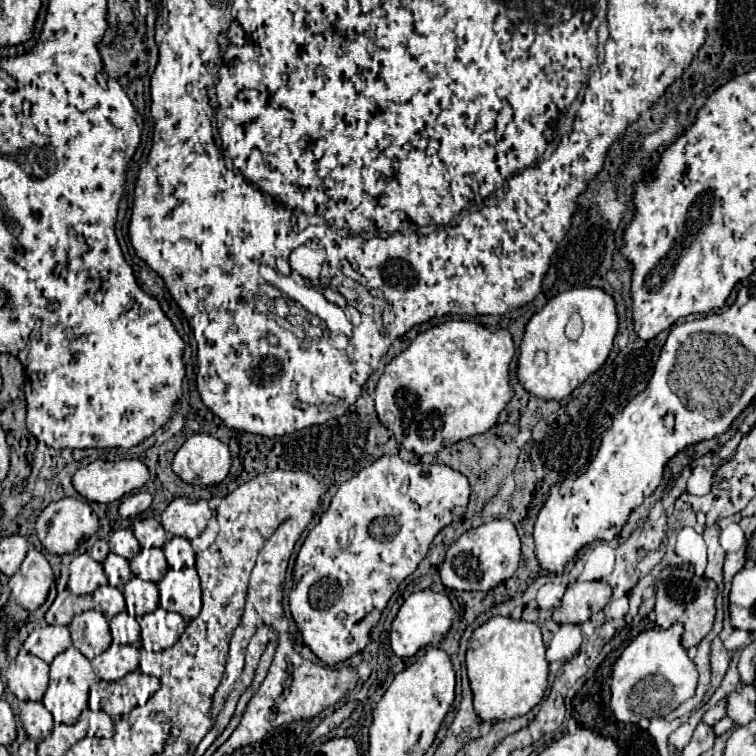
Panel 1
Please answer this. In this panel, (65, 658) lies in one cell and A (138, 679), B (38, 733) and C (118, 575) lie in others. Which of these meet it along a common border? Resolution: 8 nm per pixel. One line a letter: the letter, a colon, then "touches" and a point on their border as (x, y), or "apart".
A: touches (89, 692)
B: touches (47, 711)
C: apart

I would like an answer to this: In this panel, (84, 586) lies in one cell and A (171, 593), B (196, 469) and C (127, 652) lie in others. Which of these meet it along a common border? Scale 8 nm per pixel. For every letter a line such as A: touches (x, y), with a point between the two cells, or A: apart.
A: apart
B: apart
C: apart

